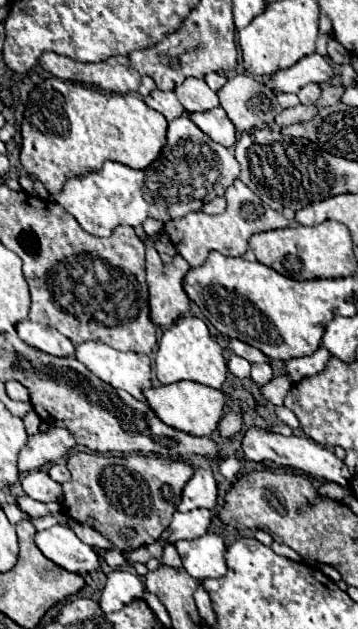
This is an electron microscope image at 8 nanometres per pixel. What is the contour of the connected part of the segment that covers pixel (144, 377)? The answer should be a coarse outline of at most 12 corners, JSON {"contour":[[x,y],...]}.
{"contour":[[82,342],[76,358],[136,400],[152,388],[148,354]]}

